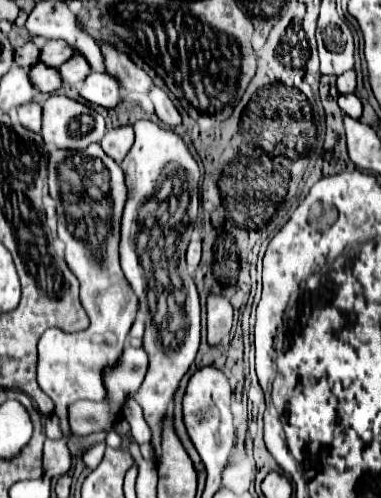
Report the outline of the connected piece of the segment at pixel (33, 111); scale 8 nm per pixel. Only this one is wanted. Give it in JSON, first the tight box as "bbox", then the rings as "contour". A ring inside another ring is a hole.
{"bbox":[20,103,42,133],"contour":[[[30,103],[30,107],[22,109],[20,113],[22,127],[26,127],[28,131],[40,133],[40,115],[42,115],[42,107],[38,103]]]}

